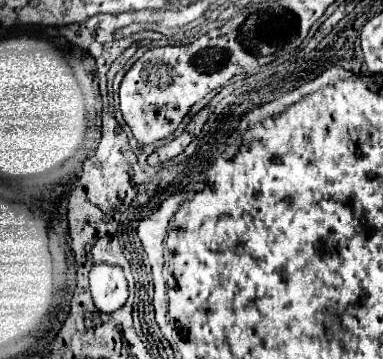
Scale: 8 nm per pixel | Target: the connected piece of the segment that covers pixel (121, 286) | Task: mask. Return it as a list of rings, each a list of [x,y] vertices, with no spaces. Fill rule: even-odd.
[[[96,264],[90,270],[90,290],[96,310],[108,316],[120,310],[128,300],[128,284],[118,266]]]

